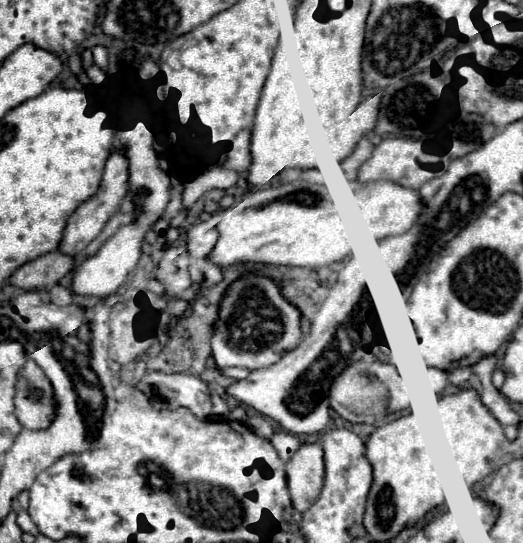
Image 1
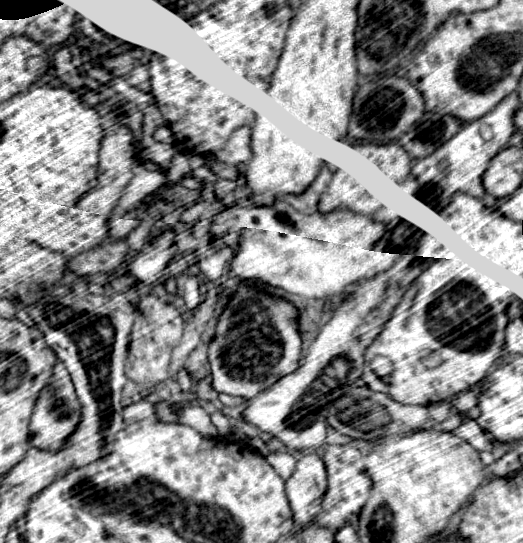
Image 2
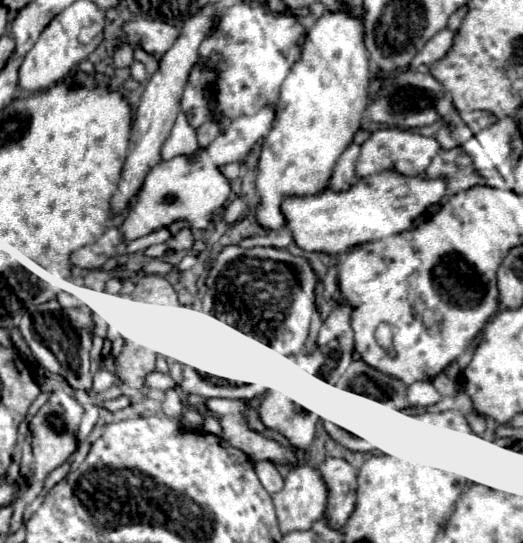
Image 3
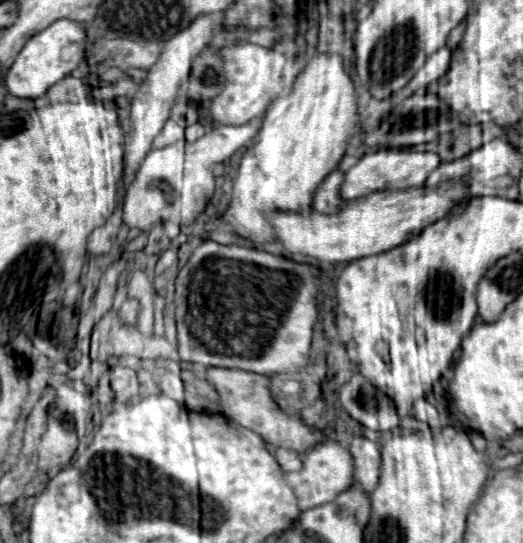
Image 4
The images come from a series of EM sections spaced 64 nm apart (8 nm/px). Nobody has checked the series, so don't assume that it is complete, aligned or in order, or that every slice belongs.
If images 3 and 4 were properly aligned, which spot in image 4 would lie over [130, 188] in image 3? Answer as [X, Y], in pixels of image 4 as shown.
[132, 171]

